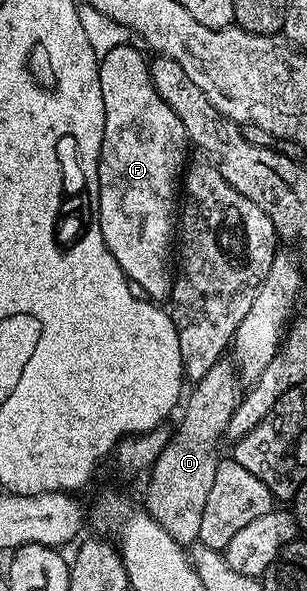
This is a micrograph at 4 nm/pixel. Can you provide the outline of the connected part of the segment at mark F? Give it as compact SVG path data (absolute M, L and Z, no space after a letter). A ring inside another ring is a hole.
M135 44L119 45L114 47L114 51L106 51L104 57L99 58L100 70L98 71L98 83L102 87L102 107L106 111L106 123L104 124L104 134L102 135L102 147L100 148L100 166L98 167L98 207L100 208L100 226L102 227L102 239L114 255L118 267L128 276L129 282L147 300L157 303L164 303L171 298L172 282L174 280L174 234L178 229L178 198L182 193L182 174L186 168L186 162L189 160L188 149L190 142L186 135L186 127L182 127L182 119L170 111L166 99L158 95L154 83L150 79L149 58L143 57L134 47Z

